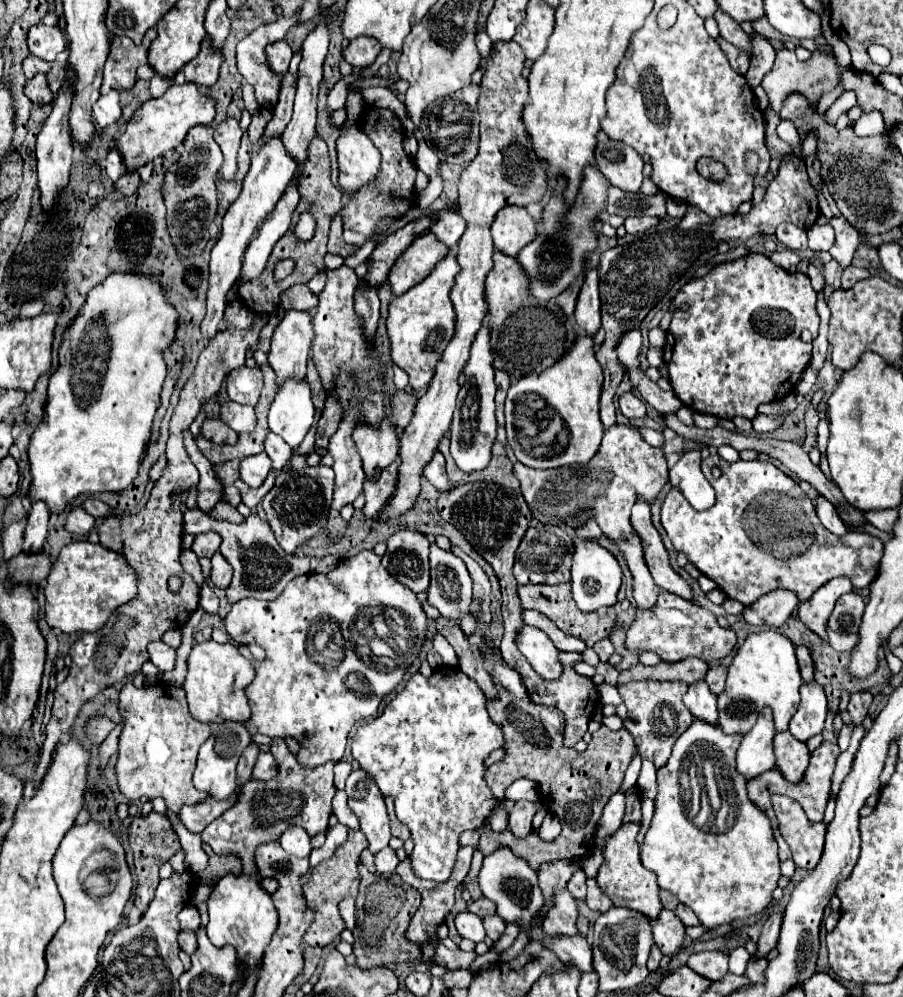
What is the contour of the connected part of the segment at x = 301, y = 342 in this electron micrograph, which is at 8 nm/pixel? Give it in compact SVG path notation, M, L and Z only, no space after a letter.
M290 310L284 320L276 326L272 334L272 344L268 352L268 364L276 372L276 386L282 388L282 384L292 378L292 380L304 380L306 378L306 366L308 366L308 352L310 352L310 342L312 342L312 324L310 324L312 314L310 312L298 312Z

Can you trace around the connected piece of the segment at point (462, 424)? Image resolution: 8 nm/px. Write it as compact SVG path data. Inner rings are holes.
M488 320L482 322L482 328L478 330L472 348L470 348L470 358L464 366L464 376L466 382L458 392L458 404L452 420L452 434L450 434L450 454L456 462L456 466L464 472L474 472L482 470L490 462L490 448L492 442L496 440L496 418L494 418L494 394L496 394L496 384L494 384L494 352L490 344L490 332L492 326Z

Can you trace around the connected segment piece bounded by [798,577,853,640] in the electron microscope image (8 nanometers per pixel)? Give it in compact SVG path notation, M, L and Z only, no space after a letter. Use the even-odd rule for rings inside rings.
M838 577L833 578L824 584L824 588L816 590L814 596L806 602L802 602L798 606L798 616L800 620L810 628L814 630L822 640L828 640L826 636L826 622L828 622L828 616L836 604L836 600L846 594L846 592L852 592L853 585L849 578Z

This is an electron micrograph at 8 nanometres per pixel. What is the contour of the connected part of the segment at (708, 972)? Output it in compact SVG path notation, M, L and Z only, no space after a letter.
M696 952L688 958L688 966L708 980L720 980L728 972L728 954L724 952Z

